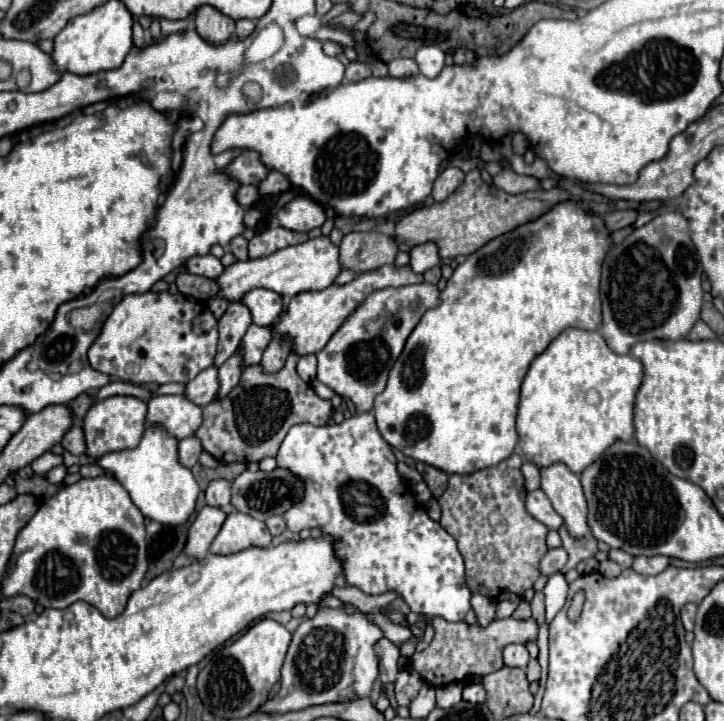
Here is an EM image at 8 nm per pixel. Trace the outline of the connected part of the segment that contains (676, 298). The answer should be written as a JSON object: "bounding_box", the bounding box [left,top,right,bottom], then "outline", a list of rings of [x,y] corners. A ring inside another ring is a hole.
{"bounding_box":[599,211,703,355],"outline":[[[661,211],[647,225],[631,231],[619,245],[613,245],[607,251],[601,267],[601,289],[599,289],[605,327],[601,323],[599,333],[605,337],[605,341],[615,353],[627,355],[637,341],[683,339],[689,335],[691,327],[699,321],[703,305],[703,289],[701,289],[703,267],[687,231],[689,221],[679,211]],[[657,225],[663,225],[665,229],[657,233]]]}

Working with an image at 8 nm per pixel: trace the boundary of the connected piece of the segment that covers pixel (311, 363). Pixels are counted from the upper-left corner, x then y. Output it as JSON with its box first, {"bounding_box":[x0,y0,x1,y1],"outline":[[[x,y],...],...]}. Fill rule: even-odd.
{"bounding_box":[297,353,317,383],"outline":[[[313,353],[309,355],[301,355],[299,361],[297,361],[297,373],[303,381],[311,383],[315,379],[315,369],[317,369],[317,359]]]}

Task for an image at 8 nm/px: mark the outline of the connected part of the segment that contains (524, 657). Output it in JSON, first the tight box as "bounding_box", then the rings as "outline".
{"bounding_box":[503,645,529,669],"outline":[[[507,645],[503,651],[503,659],[505,659],[507,667],[525,669],[529,663],[529,651],[525,645]]]}

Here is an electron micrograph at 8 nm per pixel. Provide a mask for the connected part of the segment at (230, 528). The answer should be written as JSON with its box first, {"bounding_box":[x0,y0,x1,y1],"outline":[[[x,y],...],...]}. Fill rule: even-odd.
{"bounding_box":[209,511,271,555],"outline":[[[235,511],[227,515],[209,551],[217,555],[231,555],[247,547],[267,547],[269,543],[271,543],[271,533],[263,521]]]}

